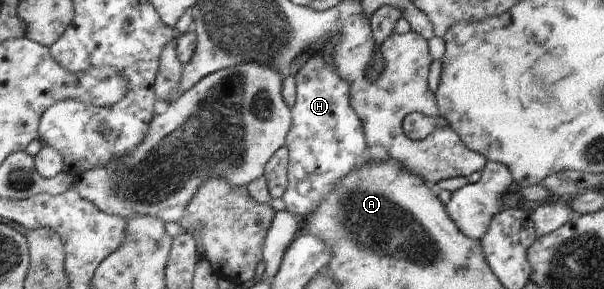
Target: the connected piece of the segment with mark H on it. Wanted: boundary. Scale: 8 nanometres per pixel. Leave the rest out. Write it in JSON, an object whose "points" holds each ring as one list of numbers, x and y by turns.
{"points":[[315,51,294,75,296,83,296,102,291,108,292,124,286,137,288,149,288,186,283,194,286,209,294,216,307,219,318,203,329,193,334,183,353,168,368,162,367,142,359,116,350,104,350,87,338,73,334,59,326,59,323,51]]}

